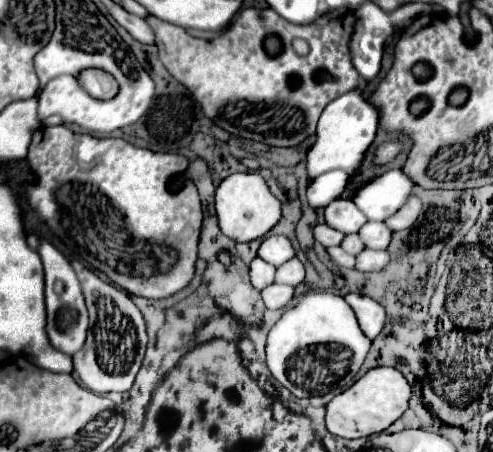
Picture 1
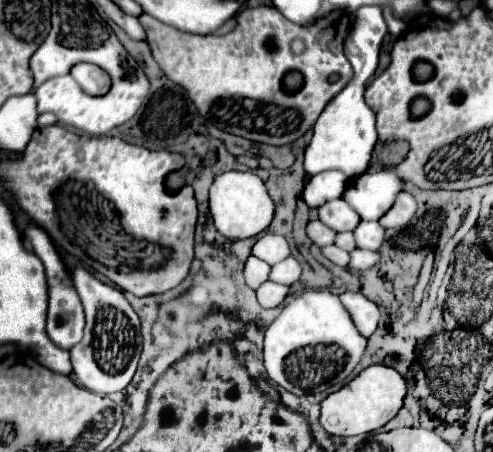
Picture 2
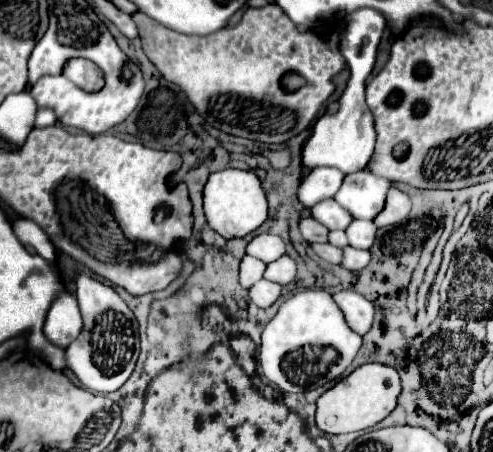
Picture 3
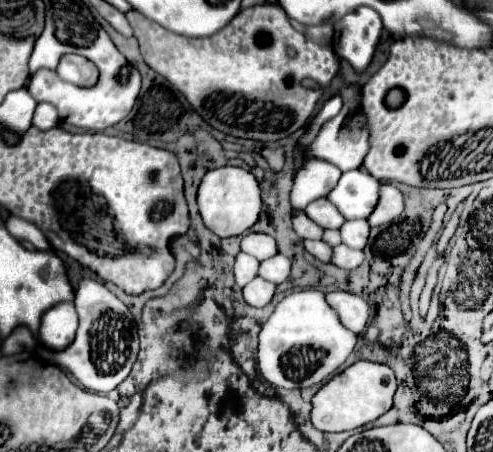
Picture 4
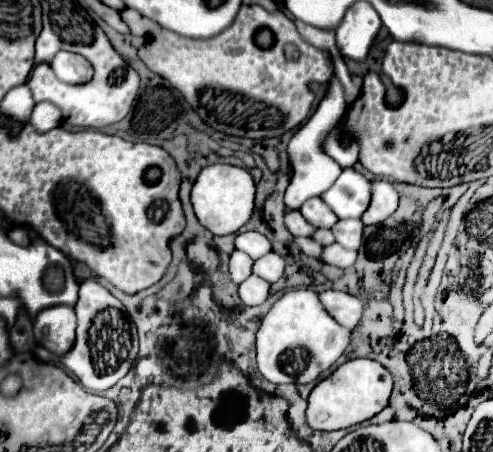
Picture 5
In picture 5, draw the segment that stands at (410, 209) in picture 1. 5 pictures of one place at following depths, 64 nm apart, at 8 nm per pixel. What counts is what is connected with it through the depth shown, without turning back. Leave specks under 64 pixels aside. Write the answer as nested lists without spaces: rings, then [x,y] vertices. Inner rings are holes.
[[[372,180],[372,202],[364,212],[364,224],[382,224],[398,208],[398,192],[386,180]]]

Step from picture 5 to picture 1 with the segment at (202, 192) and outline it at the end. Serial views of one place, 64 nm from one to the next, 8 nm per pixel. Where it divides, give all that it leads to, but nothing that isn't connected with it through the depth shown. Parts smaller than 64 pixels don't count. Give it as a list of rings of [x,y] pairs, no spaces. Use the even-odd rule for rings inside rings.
[[[258,172],[232,174],[222,180],[216,188],[216,214],[220,220],[220,230],[234,242],[252,242],[266,236],[282,218],[282,204],[270,192],[264,178]]]

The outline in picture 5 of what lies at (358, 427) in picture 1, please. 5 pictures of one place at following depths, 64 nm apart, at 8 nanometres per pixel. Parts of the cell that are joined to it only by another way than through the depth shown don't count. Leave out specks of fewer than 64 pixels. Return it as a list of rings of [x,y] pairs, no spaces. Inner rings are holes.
[[[356,358],[344,362],[336,372],[316,384],[308,398],[306,418],[314,430],[342,430],[362,424],[388,406],[392,394],[392,374],[378,362]]]

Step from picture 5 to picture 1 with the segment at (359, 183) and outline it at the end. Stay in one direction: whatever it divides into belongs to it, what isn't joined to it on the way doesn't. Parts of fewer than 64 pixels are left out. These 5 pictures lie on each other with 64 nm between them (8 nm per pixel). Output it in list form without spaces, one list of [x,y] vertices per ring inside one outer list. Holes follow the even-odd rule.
[[[388,170],[360,188],[354,196],[354,204],[368,216],[368,220],[386,220],[406,204],[412,188],[414,182],[402,170]]]

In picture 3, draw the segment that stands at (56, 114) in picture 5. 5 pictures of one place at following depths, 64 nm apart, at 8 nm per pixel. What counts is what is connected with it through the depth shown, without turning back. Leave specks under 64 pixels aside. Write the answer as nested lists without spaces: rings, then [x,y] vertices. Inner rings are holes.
[[[40,108],[38,114],[36,114],[36,126],[46,128],[46,126],[52,126],[52,124],[56,124],[56,114],[50,108]]]

